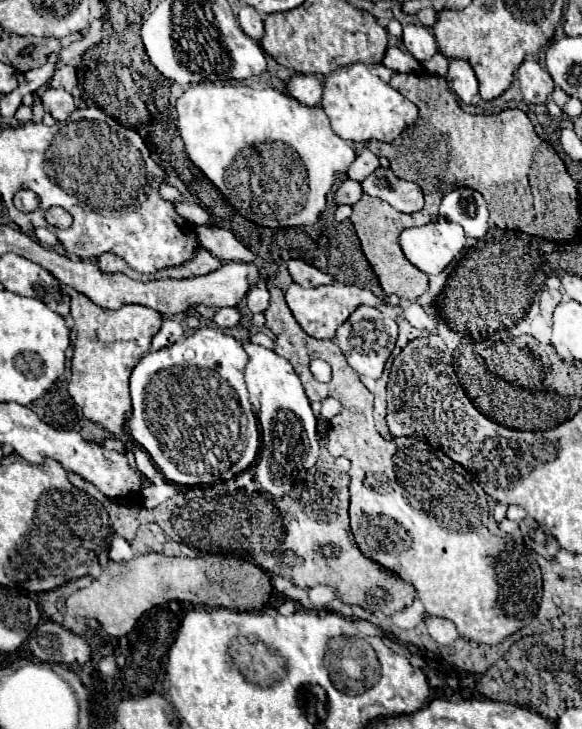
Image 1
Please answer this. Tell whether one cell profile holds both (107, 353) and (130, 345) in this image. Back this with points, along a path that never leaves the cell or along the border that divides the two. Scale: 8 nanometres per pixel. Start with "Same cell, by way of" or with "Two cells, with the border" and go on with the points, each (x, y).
Same cell, by way of (117, 355)

